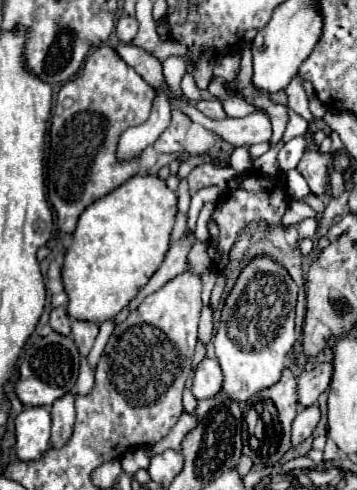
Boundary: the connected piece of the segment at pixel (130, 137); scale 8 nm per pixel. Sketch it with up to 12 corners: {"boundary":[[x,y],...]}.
{"boundary":[[166,94],[154,98],[150,118],[124,130],[120,162],[138,158],[168,128],[170,102]]}

